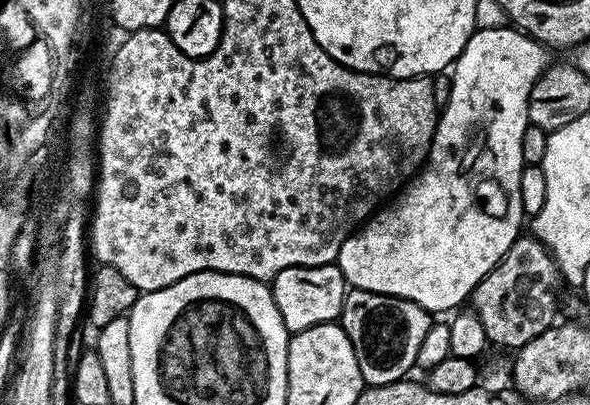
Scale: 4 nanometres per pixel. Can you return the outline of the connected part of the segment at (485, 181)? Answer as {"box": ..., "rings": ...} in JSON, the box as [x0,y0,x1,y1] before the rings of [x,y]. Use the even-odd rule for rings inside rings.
{"box":[336,27,551,315],"rings":[[[513,27],[475,28],[474,34],[468,39],[468,43],[464,47],[464,51],[460,53],[458,60],[452,66],[452,95],[448,95],[448,103],[441,106],[438,126],[434,132],[434,141],[430,144],[430,154],[426,157],[416,179],[411,180],[397,196],[383,204],[365,224],[346,237],[340,247],[340,255],[336,264],[350,289],[376,291],[384,295],[408,299],[417,305],[422,304],[431,315],[446,312],[446,314],[449,314],[461,306],[458,304],[465,297],[467,300],[473,294],[474,288],[482,282],[484,275],[488,275],[488,271],[492,271],[492,267],[496,267],[496,263],[500,263],[500,259],[510,250],[514,240],[523,232],[524,212],[521,207],[520,185],[524,162],[520,143],[527,125],[530,124],[530,116],[528,115],[530,92],[536,83],[536,79],[540,79],[540,75],[546,70],[546,66],[551,64],[551,61],[551,54],[544,51],[544,47],[539,41],[532,39],[527,33],[522,33],[518,29]]]}

